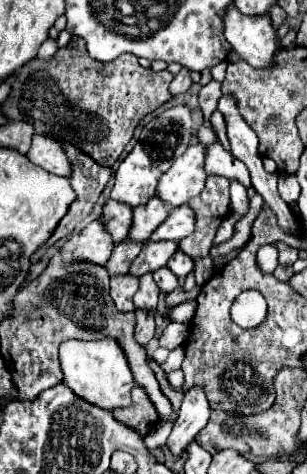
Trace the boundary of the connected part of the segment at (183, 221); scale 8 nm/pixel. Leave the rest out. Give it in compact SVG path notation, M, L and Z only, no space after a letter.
M183 205L175 207L167 219L153 231L149 241L181 241L183 237L191 235L195 229L195 213Z

